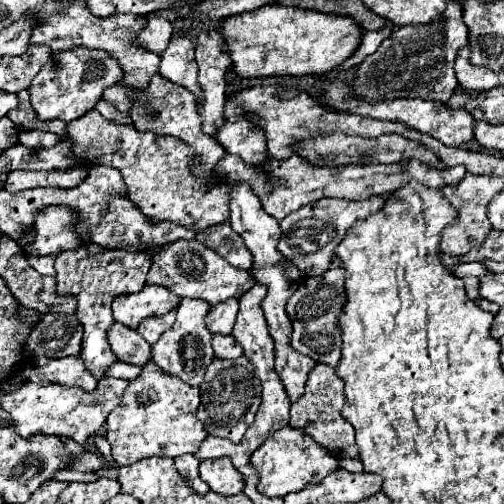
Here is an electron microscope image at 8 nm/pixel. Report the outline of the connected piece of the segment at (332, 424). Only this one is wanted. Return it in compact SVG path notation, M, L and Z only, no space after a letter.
M317 364L313 372L307 378L303 396L291 404L291 420L289 424L297 430L303 430L307 436L311 436L321 446L327 446L329 452L333 452L335 458L357 458L357 444L355 444L355 430L351 428L351 422L341 414L345 404L343 394L343 380L337 376L335 368L329 364Z

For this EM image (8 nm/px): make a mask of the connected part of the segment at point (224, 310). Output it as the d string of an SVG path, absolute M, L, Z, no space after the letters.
M223 300L215 308L209 310L209 316L205 318L207 328L213 334L231 334L235 316L239 312L239 300Z

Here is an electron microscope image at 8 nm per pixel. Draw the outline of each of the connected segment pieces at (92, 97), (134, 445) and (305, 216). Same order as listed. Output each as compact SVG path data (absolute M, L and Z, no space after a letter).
M69 48L67 52L59 52L59 56L51 56L33 78L29 86L31 106L37 112L39 120L61 118L65 122L71 122L95 108L95 104L101 100L103 90L119 84L121 80L123 68L119 68L119 62L111 60L107 52L93 48Z
M149 360L141 374L129 382L121 404L107 416L107 440L117 466L133 464L147 456L175 458L181 454L195 454L199 444L207 438L203 424L199 424L195 412L199 408L199 386L183 384L167 372L159 372L159 366Z
M371 196L367 200L361 200L361 202L339 200L339 198L321 198L309 206L299 208L297 212L291 212L289 216L285 216L279 222L283 234L281 234L277 250L287 260L291 260L303 276L319 276L329 268L333 252L341 244L341 240L345 238L349 228L357 220L367 218L369 214L381 210L384 204L385 199L382 196Z

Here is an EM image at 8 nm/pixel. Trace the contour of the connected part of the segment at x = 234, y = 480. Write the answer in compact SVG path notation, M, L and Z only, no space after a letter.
M215 458L201 462L201 480L217 494L233 496L241 494L245 484L243 476L235 470L229 458Z

